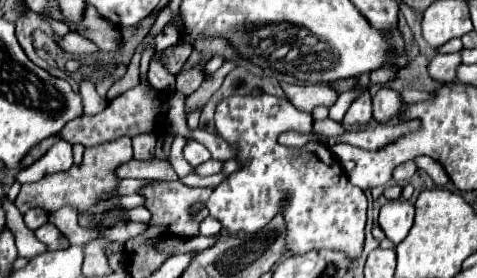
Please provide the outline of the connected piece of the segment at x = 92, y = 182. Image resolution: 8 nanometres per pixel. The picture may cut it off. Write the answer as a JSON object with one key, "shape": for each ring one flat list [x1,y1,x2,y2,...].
{"shape":[[120,137,116,141,108,141,108,143,100,143,90,149,84,149,84,161,80,167,74,165,74,167,70,167,70,171,54,173,54,175,48,175,36,183,22,185,22,189,16,197,16,207,20,213,26,213,30,207,42,207,48,213,54,213,62,205,74,205,80,215,80,225,94,227,90,223,90,215,84,215,84,211,88,207,96,205,98,197,102,193,108,193,118,185,118,177,114,175,114,169,130,159,132,159,132,139,130,137]]}

